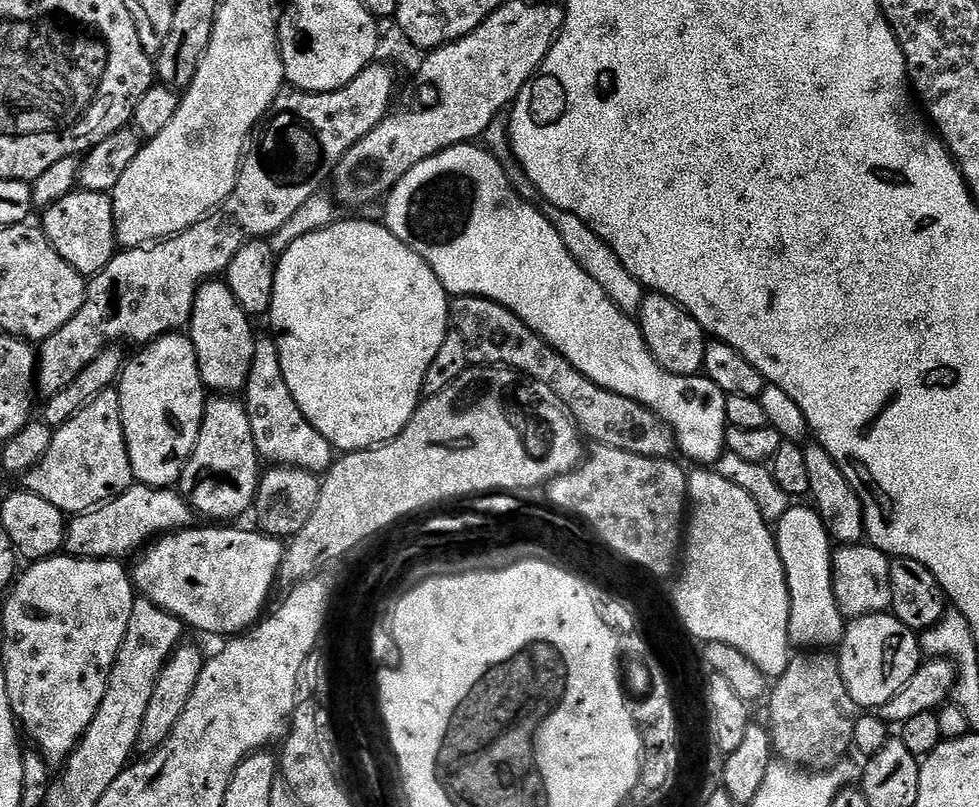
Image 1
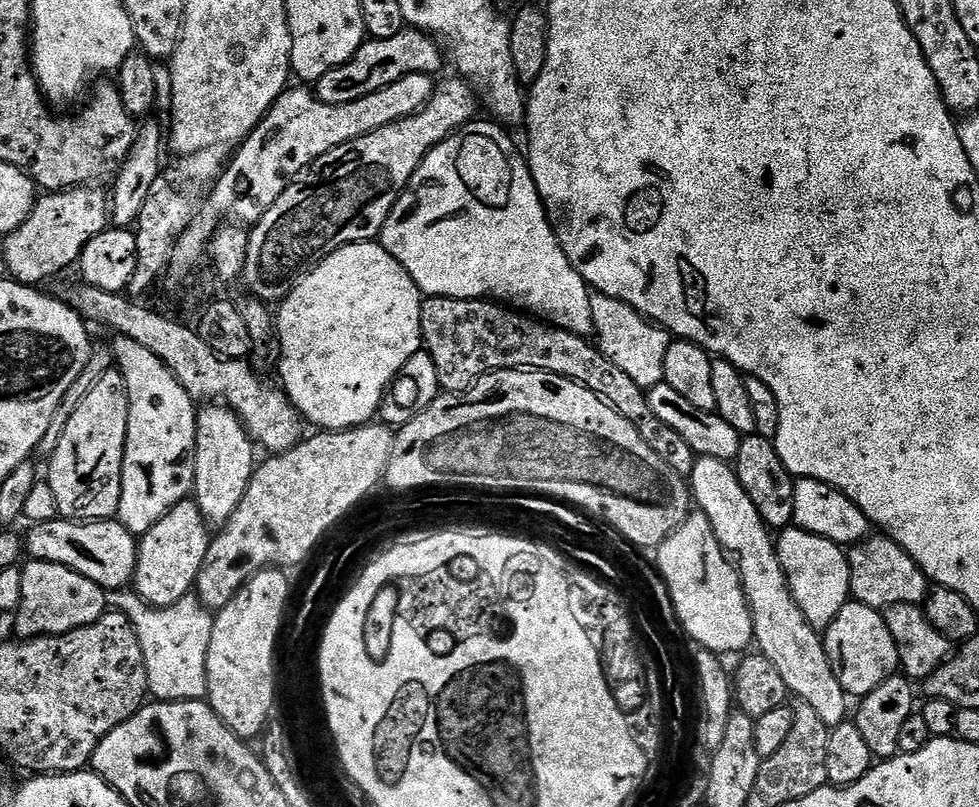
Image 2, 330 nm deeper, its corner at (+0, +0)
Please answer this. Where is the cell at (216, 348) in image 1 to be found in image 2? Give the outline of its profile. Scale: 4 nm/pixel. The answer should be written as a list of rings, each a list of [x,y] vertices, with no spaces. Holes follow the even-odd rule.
[[[212,404],[197,411],[194,499],[211,525],[227,524],[234,510],[238,510],[238,502],[242,502],[246,486],[250,486],[250,478],[258,464],[255,451],[252,437],[230,408]]]

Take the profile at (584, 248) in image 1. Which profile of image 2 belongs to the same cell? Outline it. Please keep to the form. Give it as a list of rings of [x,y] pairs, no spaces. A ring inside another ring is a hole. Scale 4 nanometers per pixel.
[[[592,292],[592,309],[594,310],[595,343],[600,352],[614,362],[624,373],[634,378],[638,386],[645,390],[664,383],[666,370],[666,350],[670,350],[674,339],[672,333],[667,332],[659,324],[652,323],[648,317],[634,310],[624,300],[610,298],[610,294]]]

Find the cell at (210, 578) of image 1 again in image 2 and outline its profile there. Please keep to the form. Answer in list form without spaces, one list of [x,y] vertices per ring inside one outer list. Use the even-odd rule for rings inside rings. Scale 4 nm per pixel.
[[[57,518],[50,522],[32,524],[26,532],[26,552],[33,560],[49,560],[62,566],[70,566],[70,570],[78,570],[90,582],[94,582],[98,587],[105,590],[127,589],[133,583],[136,574],[136,559],[138,558],[138,540],[132,535],[126,526],[121,524],[119,519],[110,520],[65,520]]]

